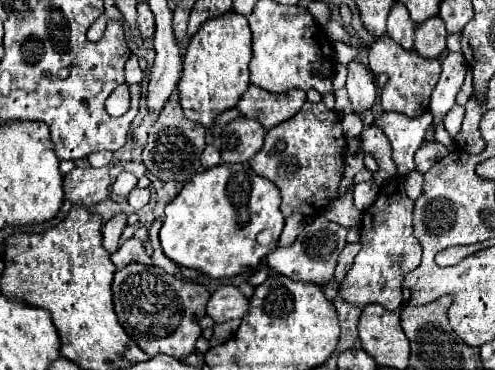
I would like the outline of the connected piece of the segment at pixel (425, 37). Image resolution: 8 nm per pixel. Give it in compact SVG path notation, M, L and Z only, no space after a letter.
M439 16L425 20L415 30L415 50L427 60L437 60L445 50L447 30Z

